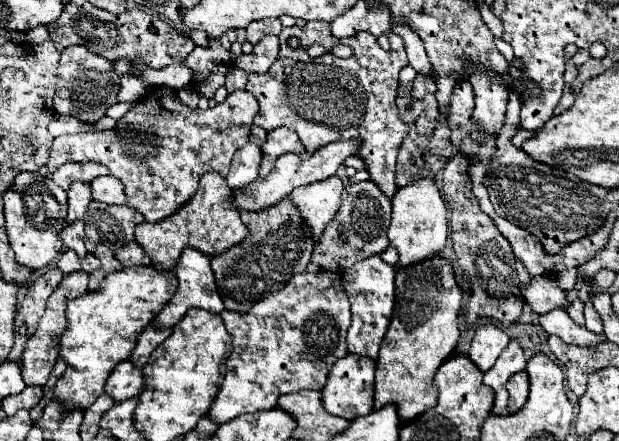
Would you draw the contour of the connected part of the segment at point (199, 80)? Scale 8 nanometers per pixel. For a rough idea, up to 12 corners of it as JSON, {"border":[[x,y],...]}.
{"border":[[235,30],[209,36],[183,66],[189,88],[207,100],[225,84]]}

